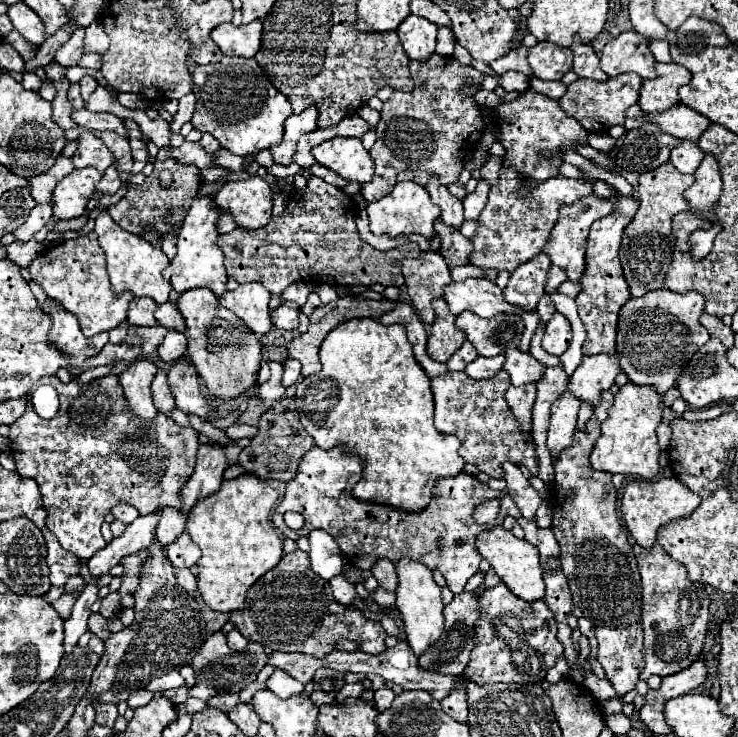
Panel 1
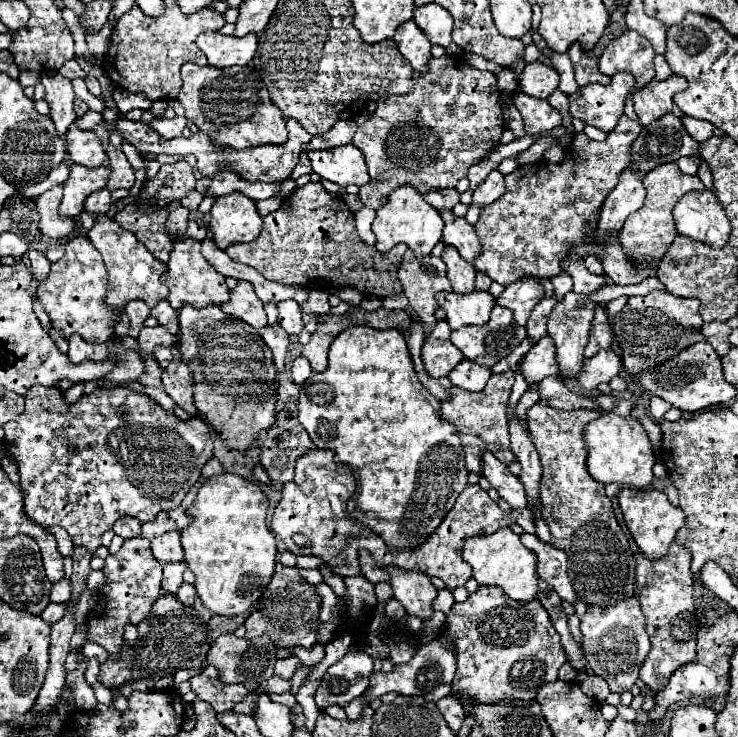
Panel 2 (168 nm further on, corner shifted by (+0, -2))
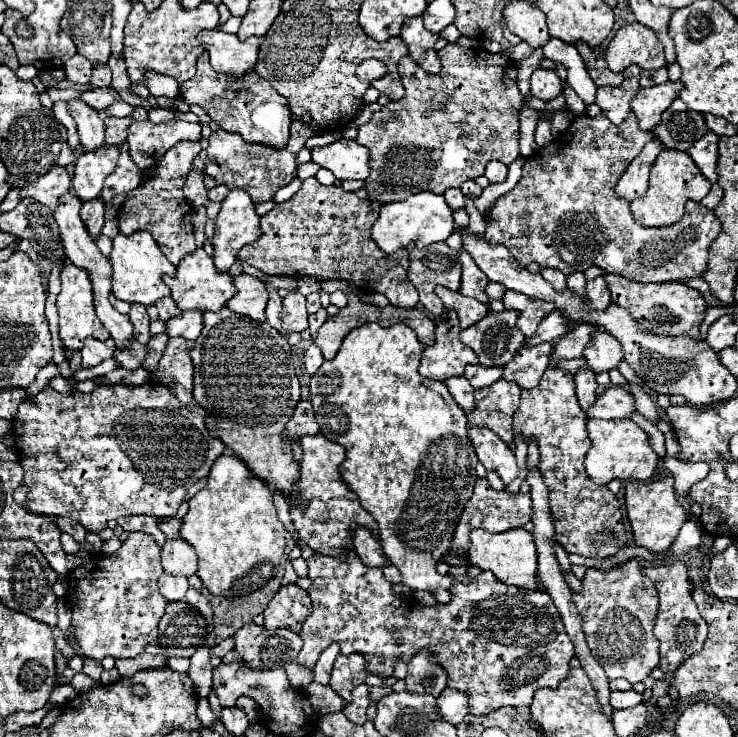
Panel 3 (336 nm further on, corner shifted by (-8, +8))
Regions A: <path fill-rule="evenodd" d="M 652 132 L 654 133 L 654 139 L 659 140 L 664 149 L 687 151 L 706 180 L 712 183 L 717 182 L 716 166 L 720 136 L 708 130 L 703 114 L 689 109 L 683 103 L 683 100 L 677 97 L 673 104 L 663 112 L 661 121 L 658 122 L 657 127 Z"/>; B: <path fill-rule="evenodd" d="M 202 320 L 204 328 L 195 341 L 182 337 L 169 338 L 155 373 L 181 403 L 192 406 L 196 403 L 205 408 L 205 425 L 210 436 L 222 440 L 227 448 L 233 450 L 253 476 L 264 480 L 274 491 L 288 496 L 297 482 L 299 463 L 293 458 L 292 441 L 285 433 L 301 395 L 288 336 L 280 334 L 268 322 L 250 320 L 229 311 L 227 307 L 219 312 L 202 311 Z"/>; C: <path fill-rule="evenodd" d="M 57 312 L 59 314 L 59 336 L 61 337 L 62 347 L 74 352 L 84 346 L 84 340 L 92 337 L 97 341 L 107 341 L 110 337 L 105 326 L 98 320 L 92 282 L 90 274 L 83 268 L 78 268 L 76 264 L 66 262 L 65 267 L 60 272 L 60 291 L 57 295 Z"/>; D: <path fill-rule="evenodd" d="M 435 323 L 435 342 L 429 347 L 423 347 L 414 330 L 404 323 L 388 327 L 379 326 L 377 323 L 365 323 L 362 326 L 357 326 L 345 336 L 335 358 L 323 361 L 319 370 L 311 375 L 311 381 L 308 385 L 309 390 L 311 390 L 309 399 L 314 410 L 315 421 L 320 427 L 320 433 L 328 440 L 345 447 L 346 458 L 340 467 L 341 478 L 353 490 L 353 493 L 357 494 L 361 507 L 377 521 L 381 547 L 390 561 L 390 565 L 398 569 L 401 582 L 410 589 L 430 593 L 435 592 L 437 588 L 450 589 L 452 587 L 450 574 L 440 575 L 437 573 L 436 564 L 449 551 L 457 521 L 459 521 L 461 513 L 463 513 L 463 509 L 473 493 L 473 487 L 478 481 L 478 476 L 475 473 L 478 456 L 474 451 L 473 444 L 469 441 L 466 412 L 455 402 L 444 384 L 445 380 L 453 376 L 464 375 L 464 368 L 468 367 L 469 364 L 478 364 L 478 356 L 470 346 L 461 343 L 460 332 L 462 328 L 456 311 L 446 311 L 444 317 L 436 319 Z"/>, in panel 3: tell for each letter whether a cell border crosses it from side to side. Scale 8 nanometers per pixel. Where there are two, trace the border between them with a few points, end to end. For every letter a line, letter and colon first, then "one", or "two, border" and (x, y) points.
A: two, border (709, 131), (697, 140), (686, 150)
B: two, border (194, 341), (189, 355), (193, 364), (192, 398), (195, 402)
C: one
D: two, border (424, 347), (421, 350), (418, 371), (429, 378), (443, 381)

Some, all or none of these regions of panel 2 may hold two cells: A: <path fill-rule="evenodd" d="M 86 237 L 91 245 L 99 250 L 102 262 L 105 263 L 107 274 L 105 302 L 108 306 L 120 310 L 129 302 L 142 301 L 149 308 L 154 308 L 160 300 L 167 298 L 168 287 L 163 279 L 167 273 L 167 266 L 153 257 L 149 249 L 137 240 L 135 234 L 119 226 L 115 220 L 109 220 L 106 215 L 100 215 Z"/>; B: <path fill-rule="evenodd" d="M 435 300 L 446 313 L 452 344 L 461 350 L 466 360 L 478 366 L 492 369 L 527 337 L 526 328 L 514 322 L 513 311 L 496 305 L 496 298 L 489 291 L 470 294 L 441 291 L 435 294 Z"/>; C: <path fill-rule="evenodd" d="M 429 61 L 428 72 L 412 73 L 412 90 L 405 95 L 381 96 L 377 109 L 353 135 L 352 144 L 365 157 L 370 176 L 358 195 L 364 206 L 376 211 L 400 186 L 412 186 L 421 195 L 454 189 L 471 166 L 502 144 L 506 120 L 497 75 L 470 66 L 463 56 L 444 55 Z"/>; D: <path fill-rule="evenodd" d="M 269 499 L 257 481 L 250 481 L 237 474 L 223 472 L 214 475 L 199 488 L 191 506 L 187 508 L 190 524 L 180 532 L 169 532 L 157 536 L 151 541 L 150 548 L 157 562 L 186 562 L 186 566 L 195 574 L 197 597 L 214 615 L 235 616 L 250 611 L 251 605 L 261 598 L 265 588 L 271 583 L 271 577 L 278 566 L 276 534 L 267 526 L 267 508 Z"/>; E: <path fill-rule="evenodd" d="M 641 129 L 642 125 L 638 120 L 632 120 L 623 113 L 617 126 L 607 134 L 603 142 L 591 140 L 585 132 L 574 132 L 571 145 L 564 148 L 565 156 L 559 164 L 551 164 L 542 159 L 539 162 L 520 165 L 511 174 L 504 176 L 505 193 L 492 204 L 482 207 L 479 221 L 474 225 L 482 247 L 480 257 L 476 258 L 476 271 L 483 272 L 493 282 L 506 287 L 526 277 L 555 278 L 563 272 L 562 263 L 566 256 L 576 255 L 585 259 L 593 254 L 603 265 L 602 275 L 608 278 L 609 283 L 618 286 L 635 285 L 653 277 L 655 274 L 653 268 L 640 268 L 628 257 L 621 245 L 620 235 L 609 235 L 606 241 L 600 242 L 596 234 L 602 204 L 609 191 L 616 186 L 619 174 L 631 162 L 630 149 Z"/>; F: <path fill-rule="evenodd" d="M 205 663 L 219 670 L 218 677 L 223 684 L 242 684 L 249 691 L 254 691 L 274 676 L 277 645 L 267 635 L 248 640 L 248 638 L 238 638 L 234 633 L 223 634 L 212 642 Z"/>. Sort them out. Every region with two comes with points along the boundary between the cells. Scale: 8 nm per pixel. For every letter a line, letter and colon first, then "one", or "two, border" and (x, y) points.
A: one
B: two, border (495, 304), (483, 325), (465, 325), (452, 331)
C: one
D: two, border (180, 532), (179, 540), (185, 560)
E: one
F: one

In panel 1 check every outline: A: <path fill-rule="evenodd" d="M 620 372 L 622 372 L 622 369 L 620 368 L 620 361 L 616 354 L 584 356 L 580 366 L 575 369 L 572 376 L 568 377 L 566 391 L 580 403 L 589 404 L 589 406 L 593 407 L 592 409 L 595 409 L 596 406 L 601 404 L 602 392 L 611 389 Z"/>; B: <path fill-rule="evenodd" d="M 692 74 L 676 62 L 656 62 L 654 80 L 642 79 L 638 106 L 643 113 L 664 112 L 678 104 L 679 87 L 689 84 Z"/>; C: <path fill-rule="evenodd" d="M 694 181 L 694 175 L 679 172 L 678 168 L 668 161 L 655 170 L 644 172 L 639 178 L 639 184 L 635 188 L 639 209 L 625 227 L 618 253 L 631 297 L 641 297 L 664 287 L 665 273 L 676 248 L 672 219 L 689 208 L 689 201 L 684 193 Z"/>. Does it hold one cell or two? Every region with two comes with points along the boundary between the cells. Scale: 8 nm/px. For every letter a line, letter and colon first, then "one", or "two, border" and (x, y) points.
A: one
B: one
C: one

